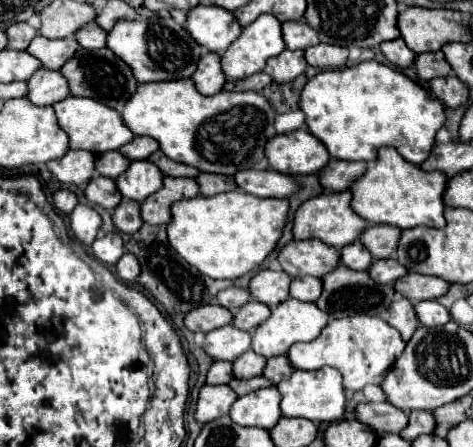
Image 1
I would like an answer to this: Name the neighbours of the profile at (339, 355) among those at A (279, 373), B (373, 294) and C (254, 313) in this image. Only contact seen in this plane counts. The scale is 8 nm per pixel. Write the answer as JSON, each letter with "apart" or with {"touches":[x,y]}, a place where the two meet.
{"A":{"touches":[289,362]},"B":{"touches":[374,316]},"C":"apart"}

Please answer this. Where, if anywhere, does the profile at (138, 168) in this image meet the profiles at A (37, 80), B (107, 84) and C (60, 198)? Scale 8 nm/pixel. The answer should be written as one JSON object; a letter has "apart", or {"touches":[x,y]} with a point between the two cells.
{"A":"apart","B":"apart","C":"apart"}

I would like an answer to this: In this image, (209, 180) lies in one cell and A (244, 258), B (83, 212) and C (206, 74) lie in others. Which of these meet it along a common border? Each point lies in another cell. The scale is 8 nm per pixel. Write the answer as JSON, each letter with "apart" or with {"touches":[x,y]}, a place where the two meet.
{"A":{"touches":[216,194]},"B":"apart","C":"apart"}

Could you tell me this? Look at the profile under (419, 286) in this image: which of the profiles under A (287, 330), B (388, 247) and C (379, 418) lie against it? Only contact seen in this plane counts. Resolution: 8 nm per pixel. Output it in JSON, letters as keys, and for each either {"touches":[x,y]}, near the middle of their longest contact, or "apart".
{"A":"apart","B":"apart","C":"apart"}

